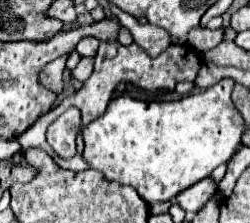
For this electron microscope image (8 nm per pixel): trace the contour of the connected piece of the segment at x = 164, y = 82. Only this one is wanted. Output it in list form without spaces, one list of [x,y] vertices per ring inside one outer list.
[[[106,40],[106,42],[100,42],[98,46],[98,52],[96,52],[96,62],[94,62],[94,72],[92,76],[84,82],[84,88],[78,90],[74,96],[70,98],[64,98],[58,106],[54,106],[50,112],[46,112],[40,120],[36,120],[34,126],[30,126],[24,134],[20,134],[18,142],[22,148],[40,148],[44,150],[58,166],[66,168],[66,170],[86,170],[88,164],[82,160],[82,148],[84,148],[84,142],[82,142],[82,135],[79,133],[76,137],[76,144],[78,144],[78,154],[70,160],[64,160],[60,158],[58,154],[54,154],[54,150],[50,148],[50,144],[46,142],[46,128],[70,106],[76,106],[81,113],[82,126],[90,124],[94,118],[102,116],[110,98],[112,98],[112,92],[116,88],[118,82],[130,82],[134,86],[140,86],[144,90],[174,90],[176,82],[180,80],[190,80],[194,82],[196,76],[198,76],[198,70],[200,70],[200,64],[202,64],[202,56],[198,50],[194,50],[192,46],[186,46],[186,44],[170,44],[160,56],[156,58],[150,58],[136,42],[132,42],[130,46],[122,46],[120,42],[116,40]]]

